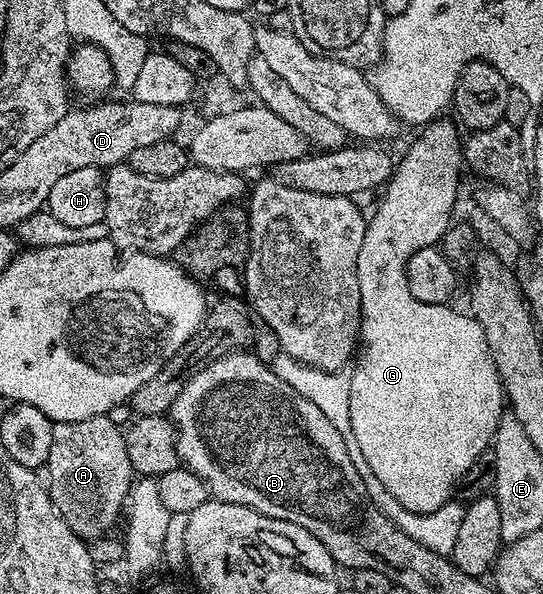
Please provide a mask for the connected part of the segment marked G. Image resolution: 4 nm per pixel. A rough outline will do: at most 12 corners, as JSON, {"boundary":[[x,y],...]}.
{"boundary":[[437,118],[358,250],[350,430],[414,512],[453,499],[506,397],[476,317],[418,302],[465,167]]}

